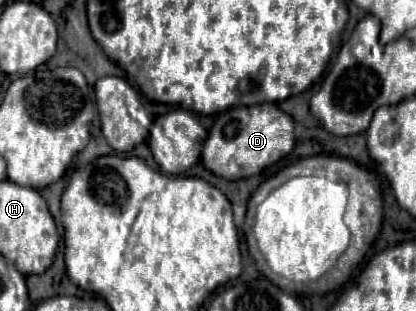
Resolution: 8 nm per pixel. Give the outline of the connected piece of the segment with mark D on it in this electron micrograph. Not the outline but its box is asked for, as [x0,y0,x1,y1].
[202,103,294,181]

